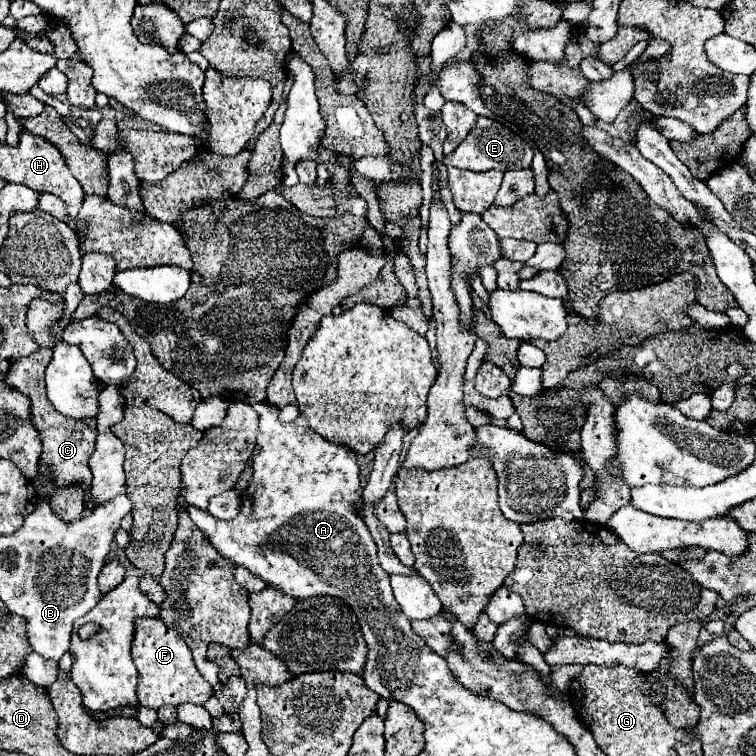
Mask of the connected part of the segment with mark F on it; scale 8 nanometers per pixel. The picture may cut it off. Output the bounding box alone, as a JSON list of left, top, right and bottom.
[132,617,212,709]

